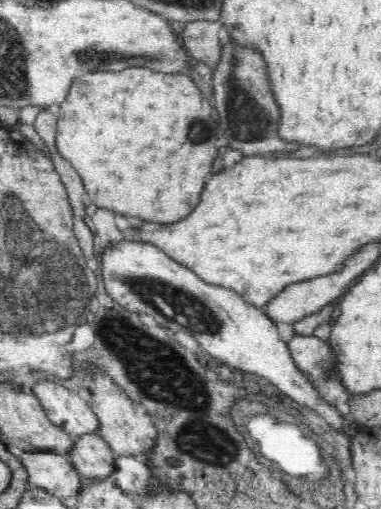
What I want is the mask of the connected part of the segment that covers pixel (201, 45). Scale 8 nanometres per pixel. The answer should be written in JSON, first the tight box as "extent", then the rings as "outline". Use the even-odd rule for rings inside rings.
{"extent":[166,21,222,68],"outline":[[[166,21],[177,34],[180,43],[184,45],[185,51],[193,59],[205,62],[210,68],[215,67],[214,63],[220,56],[222,46],[219,35],[222,23],[218,21]]]}

